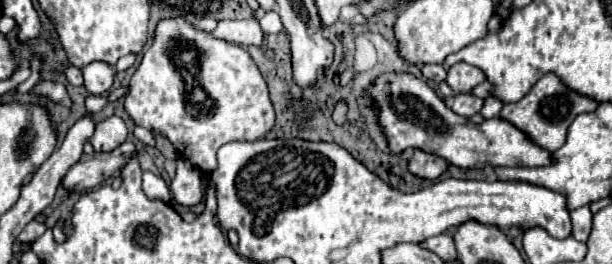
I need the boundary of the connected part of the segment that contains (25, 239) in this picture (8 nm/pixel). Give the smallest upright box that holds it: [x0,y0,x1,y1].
[17,220,45,244]

